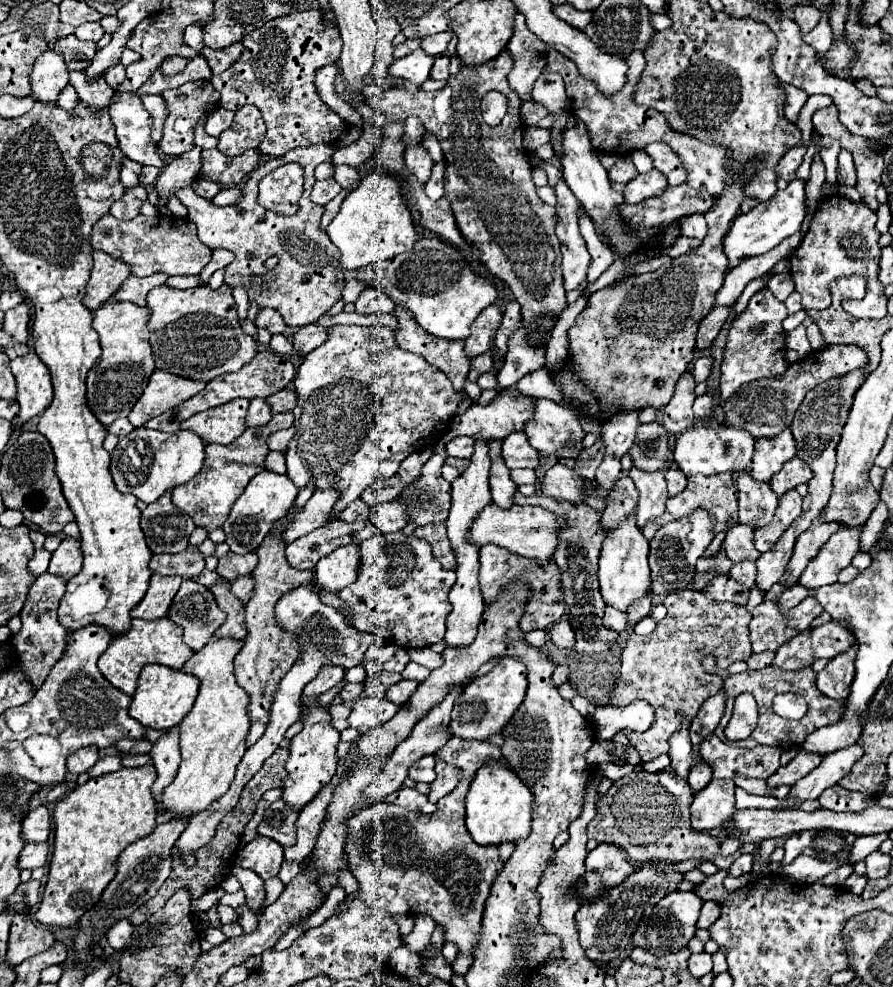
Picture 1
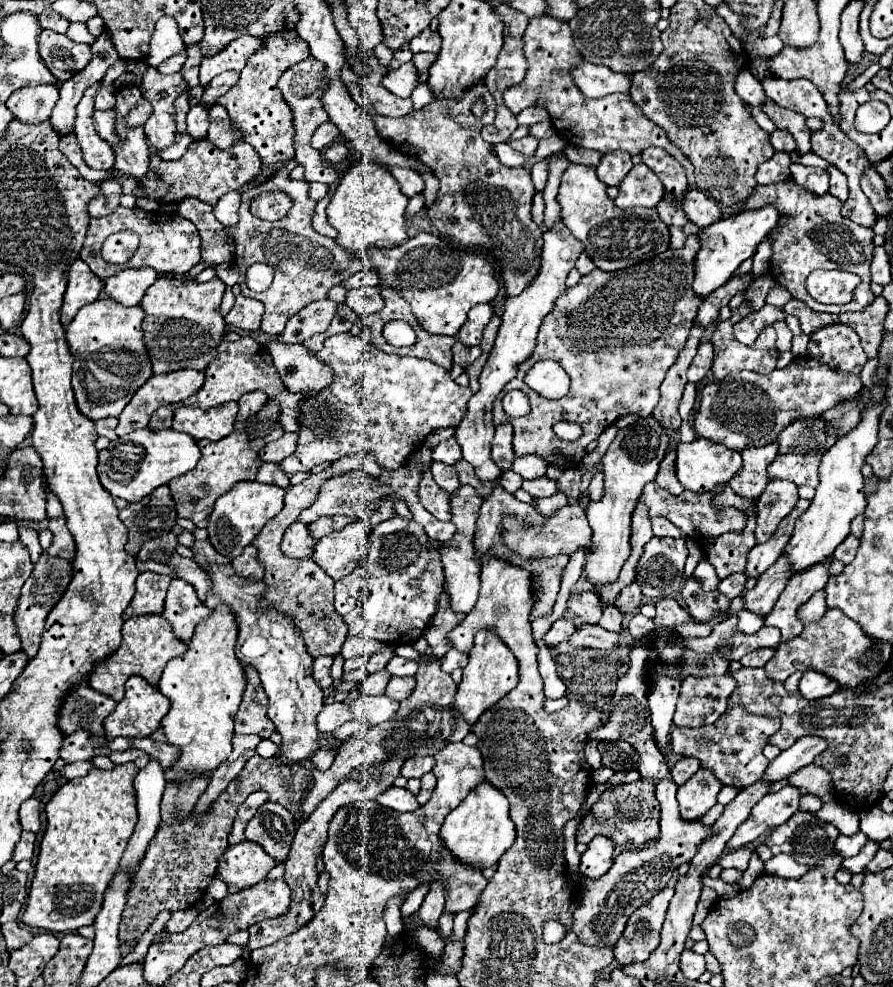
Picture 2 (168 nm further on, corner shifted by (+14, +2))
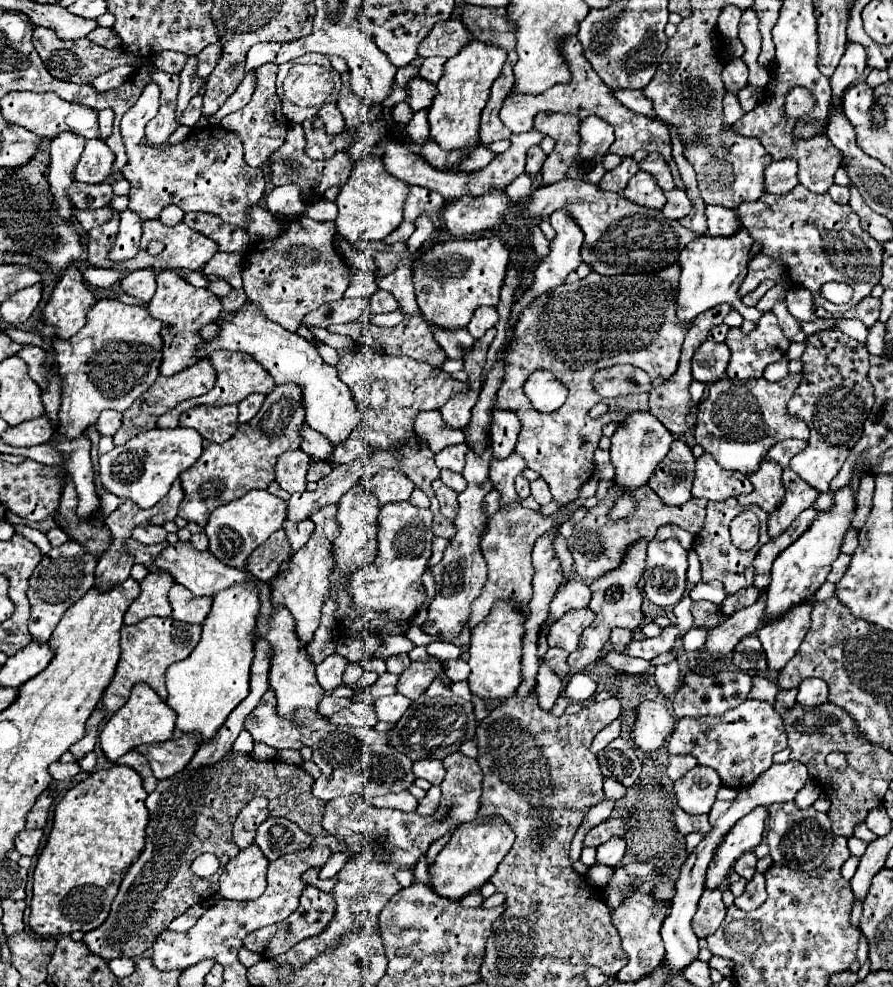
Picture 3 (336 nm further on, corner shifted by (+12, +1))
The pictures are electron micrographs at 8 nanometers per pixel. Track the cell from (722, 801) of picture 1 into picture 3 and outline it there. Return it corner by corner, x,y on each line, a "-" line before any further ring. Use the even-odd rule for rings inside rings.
697,764
675,782
677,806
687,814
709,814
719,788
721,778
717,772
713,768

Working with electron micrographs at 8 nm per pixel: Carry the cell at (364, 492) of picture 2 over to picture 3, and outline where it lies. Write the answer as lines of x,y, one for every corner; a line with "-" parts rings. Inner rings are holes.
379,470
373,478
361,480
365,482
375,496
379,498
381,504
387,502
401,502
401,500
409,500
411,492
413,492
413,482
401,472
401,470

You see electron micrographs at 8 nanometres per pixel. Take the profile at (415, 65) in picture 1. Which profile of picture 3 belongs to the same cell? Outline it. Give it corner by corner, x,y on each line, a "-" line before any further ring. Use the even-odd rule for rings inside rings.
415,76
411,82
411,94
407,98
407,104
411,106
413,112
419,112
419,110
429,110
429,106
433,104
433,98
437,94
437,86
435,84
429,84
429,82
423,82
419,76

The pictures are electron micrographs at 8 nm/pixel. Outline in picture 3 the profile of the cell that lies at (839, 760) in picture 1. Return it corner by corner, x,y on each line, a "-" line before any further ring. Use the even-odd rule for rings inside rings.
759,806
751,814
747,814
743,822
737,822
727,832
727,838
721,842
721,846
717,848
717,854
709,864
705,888
709,890
721,888
735,860
745,852
753,850
757,844
761,844
763,832
765,832
765,820
767,820
767,808

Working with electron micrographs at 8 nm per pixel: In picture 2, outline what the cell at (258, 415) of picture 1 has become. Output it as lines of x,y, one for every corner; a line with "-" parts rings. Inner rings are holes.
247,393
245,397
239,399
239,413
237,413
237,421
245,421
247,417
255,415
263,405
267,403
265,393

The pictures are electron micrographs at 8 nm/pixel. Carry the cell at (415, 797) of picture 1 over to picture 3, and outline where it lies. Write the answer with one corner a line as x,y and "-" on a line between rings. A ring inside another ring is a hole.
411,792
385,794
385,796
377,796
377,798
369,798
367,802
375,808
395,808
395,810
403,810
403,812
413,812
419,804

